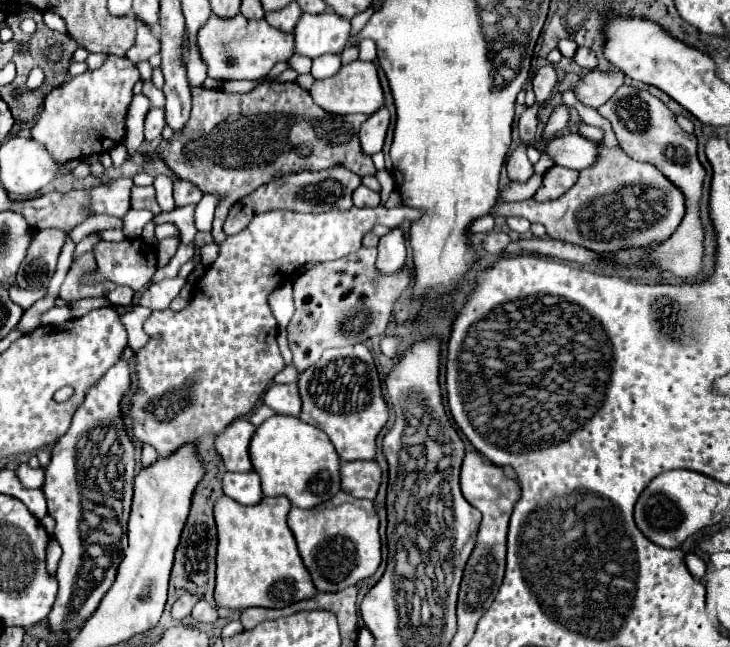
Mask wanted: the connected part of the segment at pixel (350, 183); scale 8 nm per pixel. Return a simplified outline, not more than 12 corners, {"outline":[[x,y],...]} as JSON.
{"outline":[[340,165],[274,179],[240,199],[224,233],[252,213],[350,209],[360,175]]}

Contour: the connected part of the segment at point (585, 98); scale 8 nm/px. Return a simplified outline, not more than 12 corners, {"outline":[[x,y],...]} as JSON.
{"outline":[[594,69],[580,77],[574,95],[598,109],[624,85],[622,71]]}

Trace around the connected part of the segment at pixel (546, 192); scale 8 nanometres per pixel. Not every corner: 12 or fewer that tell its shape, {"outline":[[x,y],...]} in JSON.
{"outline":[[560,165],[546,171],[536,201],[564,195],[578,173]]}

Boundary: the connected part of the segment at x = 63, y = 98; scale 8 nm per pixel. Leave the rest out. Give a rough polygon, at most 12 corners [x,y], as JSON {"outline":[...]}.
{"outline":[[108,55],[46,95],[30,137],[56,163],[124,137],[136,65]]}

